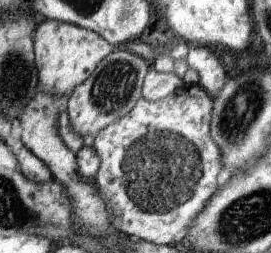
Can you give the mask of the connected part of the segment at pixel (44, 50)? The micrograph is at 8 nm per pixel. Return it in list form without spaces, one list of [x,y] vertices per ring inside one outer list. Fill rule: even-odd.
[[[52,18],[40,21],[34,34],[38,85],[41,90],[51,94],[70,95],[73,89],[82,83],[96,65],[115,48],[92,30]]]

